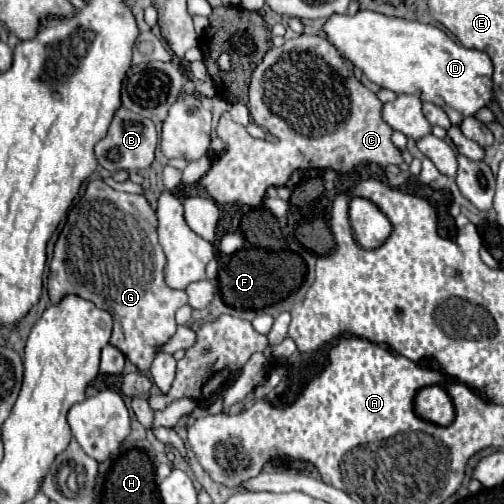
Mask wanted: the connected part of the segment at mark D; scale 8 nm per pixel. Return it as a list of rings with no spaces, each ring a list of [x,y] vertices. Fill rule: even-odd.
[[[358,11],[354,17],[332,15],[324,31],[342,57],[362,69],[372,83],[392,89],[396,95],[420,95],[422,101],[444,109],[452,125],[460,125],[464,117],[474,117],[494,101],[490,57],[484,51],[466,49],[434,25]]]

